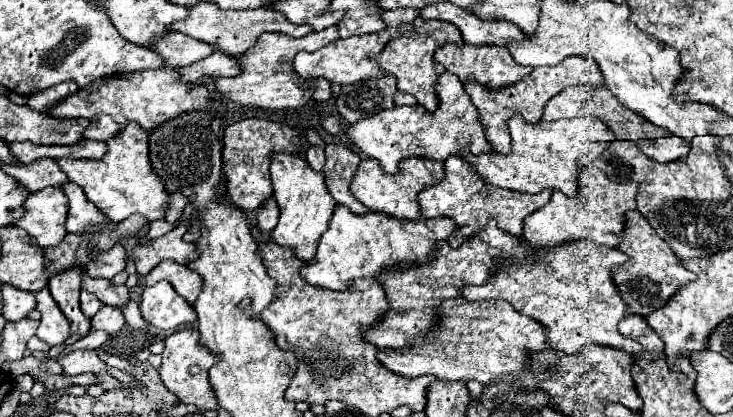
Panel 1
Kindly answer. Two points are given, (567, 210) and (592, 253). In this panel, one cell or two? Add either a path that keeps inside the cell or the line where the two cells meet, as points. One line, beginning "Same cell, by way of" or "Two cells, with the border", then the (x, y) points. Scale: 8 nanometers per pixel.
Two cells, with the border (531, 247), (547, 252), (555, 250), (561, 245), (568, 245), (576, 243), (578, 240), (588, 239), (593, 240), (593, 243), (608, 248), (619, 249)

